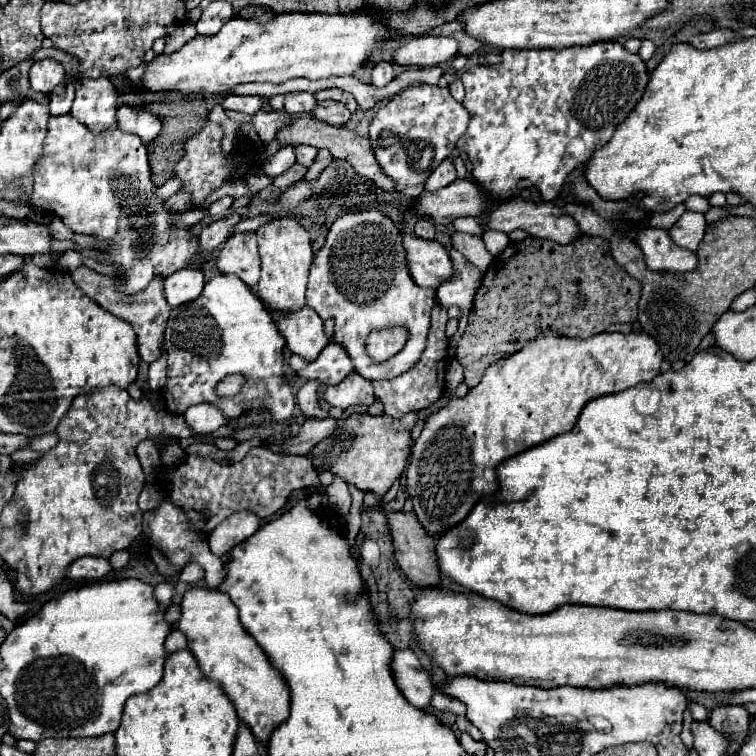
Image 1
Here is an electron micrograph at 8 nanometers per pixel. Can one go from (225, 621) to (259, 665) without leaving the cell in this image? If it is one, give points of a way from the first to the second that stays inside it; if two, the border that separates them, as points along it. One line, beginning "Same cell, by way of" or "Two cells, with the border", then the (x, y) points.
Same cell, by way of (257, 664)

